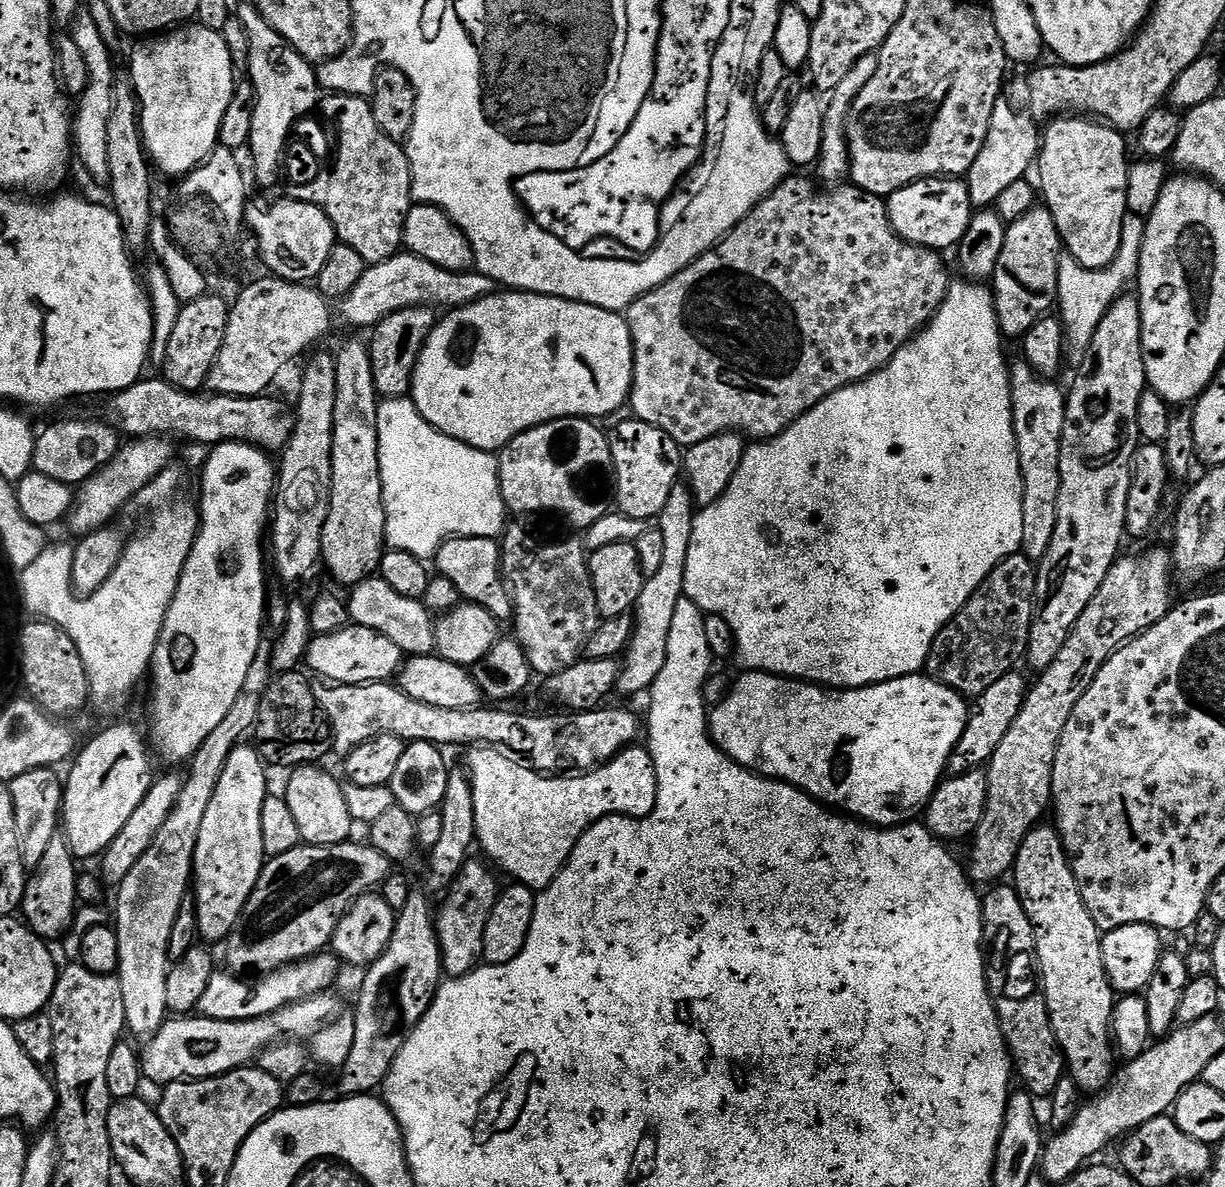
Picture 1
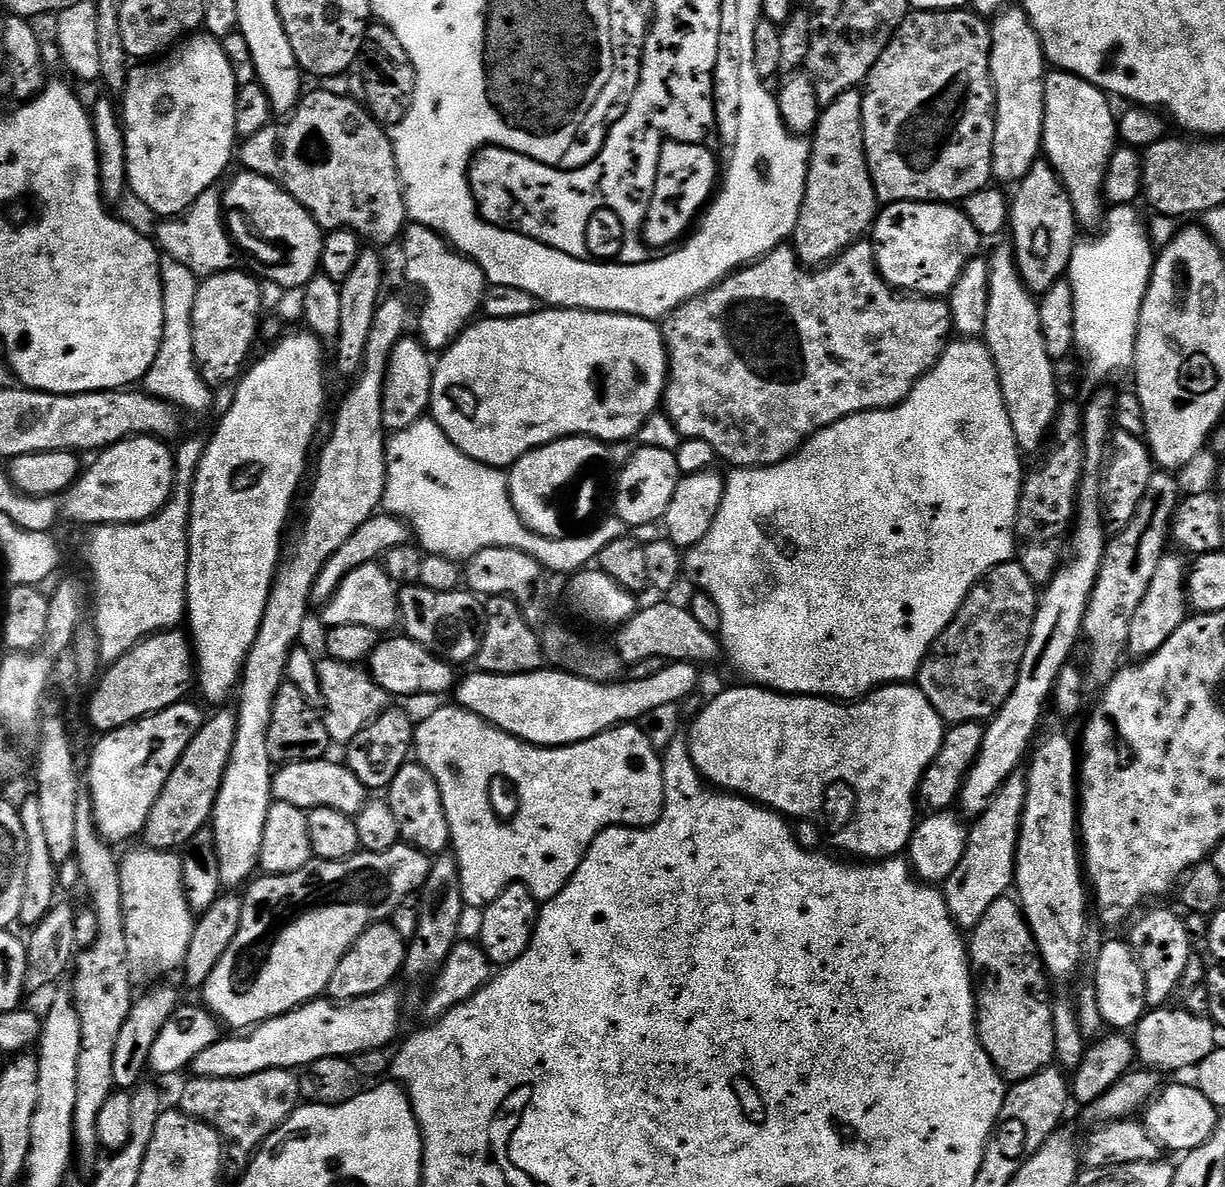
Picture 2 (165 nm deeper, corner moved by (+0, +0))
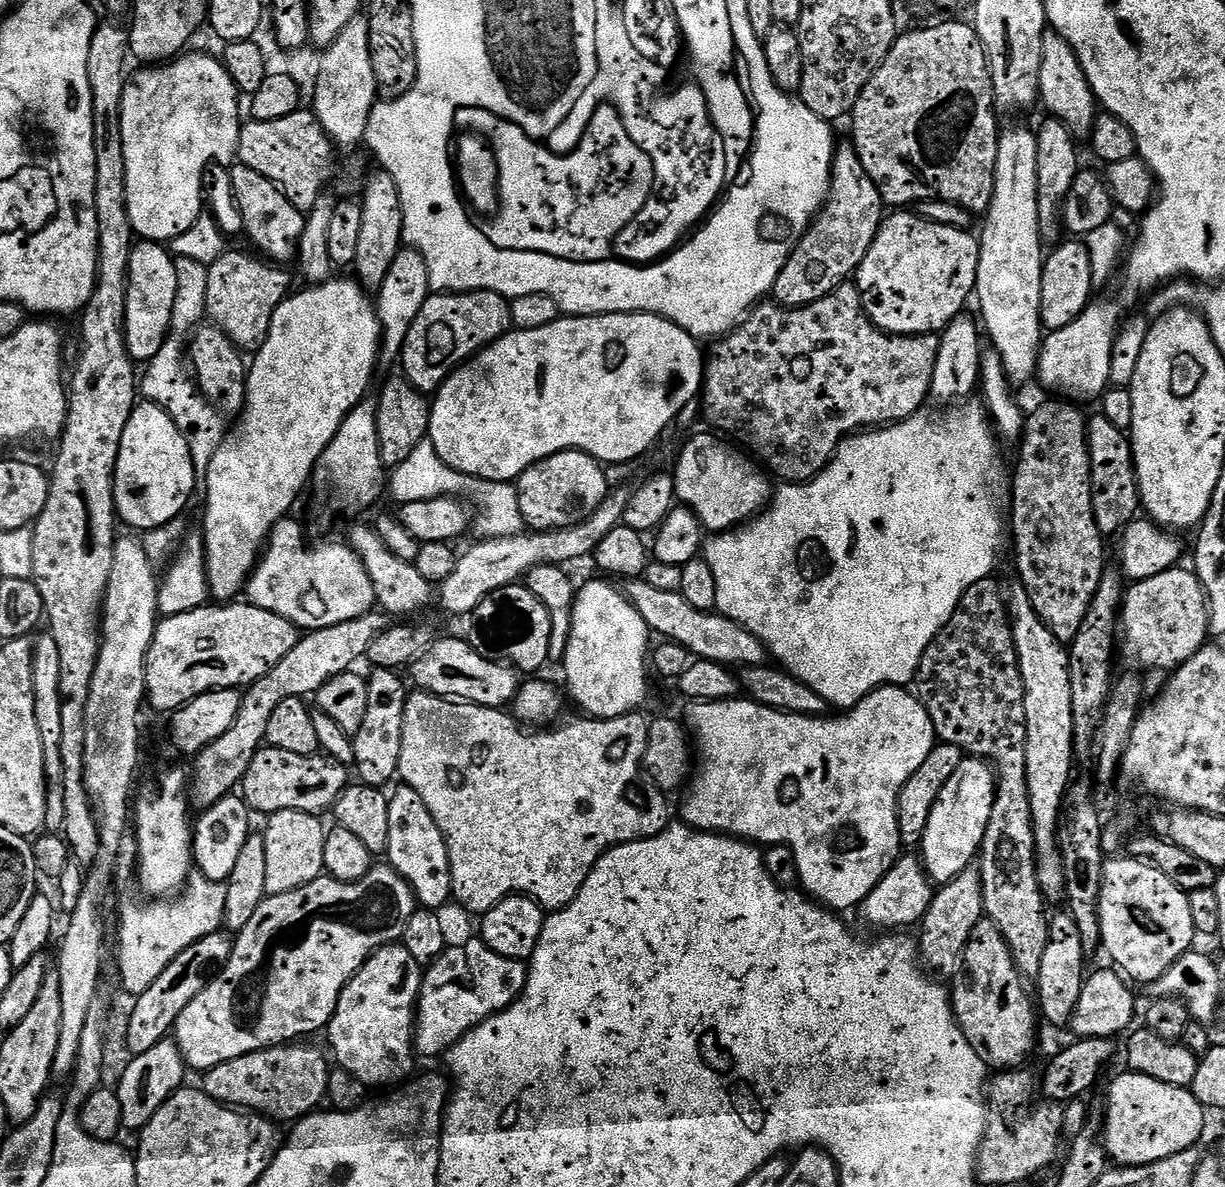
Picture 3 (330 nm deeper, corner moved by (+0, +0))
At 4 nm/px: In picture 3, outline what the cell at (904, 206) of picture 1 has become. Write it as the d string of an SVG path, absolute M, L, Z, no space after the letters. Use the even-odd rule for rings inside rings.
M908 210L893 212L896 213L893 216L891 213L883 221L869 253L863 258L854 275L856 289L864 304L864 315L869 316L877 328L894 336L940 334L952 319L965 311L964 303L973 299L980 241L971 231L963 228L935 224L919 214L911 216L908 213L911 211Z

